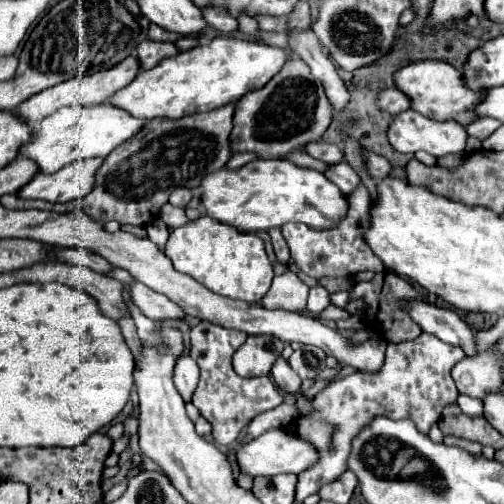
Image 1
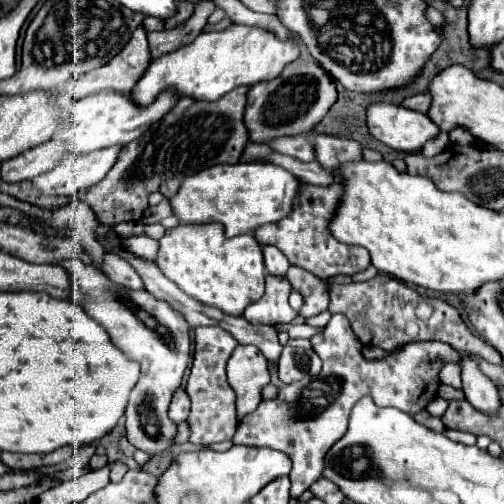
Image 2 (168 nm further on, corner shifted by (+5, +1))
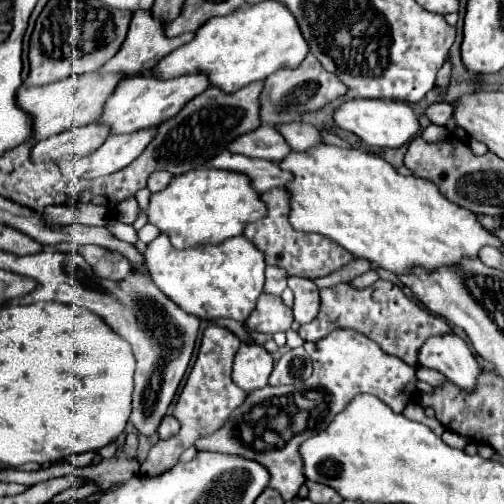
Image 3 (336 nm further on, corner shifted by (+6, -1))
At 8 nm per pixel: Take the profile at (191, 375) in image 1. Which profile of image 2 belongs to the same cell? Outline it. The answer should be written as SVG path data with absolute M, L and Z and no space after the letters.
M183 388L177 390L177 394L173 396L171 400L171 406L169 406L169 418L175 422L175 424L181 424L183 420L187 420L189 416L189 396L185 394Z

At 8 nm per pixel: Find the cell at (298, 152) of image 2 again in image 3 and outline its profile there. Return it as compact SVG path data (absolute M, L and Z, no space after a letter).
M260 126L256 132L248 132L240 136L240 140L234 140L230 152L282 162L292 152L292 148L274 126Z

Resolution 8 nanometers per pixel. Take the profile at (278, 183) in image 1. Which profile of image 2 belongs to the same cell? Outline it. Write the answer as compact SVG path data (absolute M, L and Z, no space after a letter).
M261 162L217 164L183 178L177 194L169 198L169 204L173 216L177 216L181 224L219 222L225 226L227 238L233 238L239 234L251 234L261 224L285 218L291 212L299 186L301 182L281 166Z

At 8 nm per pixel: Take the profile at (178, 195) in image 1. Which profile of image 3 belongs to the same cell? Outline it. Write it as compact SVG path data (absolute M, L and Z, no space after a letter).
M154 172L150 178L148 178L148 190L150 192L160 192L164 190L172 180L172 174L168 172Z

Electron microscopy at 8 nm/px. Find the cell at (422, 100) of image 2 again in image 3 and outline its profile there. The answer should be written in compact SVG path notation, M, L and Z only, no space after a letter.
M434 102L430 104L426 110L424 110L424 116L434 122L434 124L446 124L450 118L452 118L452 112L454 112L454 106L448 104L448 102Z

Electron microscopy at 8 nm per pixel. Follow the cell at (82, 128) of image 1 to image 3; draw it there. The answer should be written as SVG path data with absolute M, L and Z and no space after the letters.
M148 74L144 76L134 76L134 78L124 78L118 82L114 92L106 98L104 110L94 124L98 126L108 126L110 134L130 134L138 130L148 130L154 128L170 118L174 118L188 100L198 96L208 88L208 78L204 74L190 74L190 76L178 76L170 80L156 80Z

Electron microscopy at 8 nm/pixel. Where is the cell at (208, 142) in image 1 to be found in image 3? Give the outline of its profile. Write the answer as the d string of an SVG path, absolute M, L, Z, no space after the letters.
M262 82L248 84L232 94L220 92L220 88L210 86L206 92L192 98L174 118L170 118L168 122L162 122L156 128L154 140L144 148L144 152L134 162L130 162L126 168L110 174L110 176L90 180L86 186L88 200L114 212L120 202L136 196L138 190L146 188L148 176L152 172L166 170L174 176L180 176L184 172L202 168L208 160L212 160L220 152L228 150L232 140L236 140L238 136L252 132L260 126L260 116L258 116L260 92L262 92Z

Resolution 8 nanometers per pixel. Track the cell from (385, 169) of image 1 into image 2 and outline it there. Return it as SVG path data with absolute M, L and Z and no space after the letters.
M315 134L311 138L317 162L325 170L335 170L343 162L359 160L361 156L361 144L349 138L339 138L339 136L329 136L329 134Z

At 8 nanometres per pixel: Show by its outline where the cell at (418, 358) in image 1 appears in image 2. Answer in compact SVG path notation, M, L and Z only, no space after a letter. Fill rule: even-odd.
M343 314L331 316L325 330L315 334L309 342L323 362L321 372L313 378L281 386L277 398L261 400L255 412L239 420L237 432L231 440L233 444L267 446L289 454L293 462L289 472L291 498L299 498L313 482L321 478L325 468L325 454L345 434L349 412L359 398L371 396L379 406L393 406L407 412L409 416L415 416L431 402L433 396L427 386L439 386L439 368L445 362L457 362L457 352L441 342L413 342L403 346L399 352L391 352L377 360L367 360L361 352L361 342ZM301 394L321 394L329 402L319 414L299 416L297 400Z

